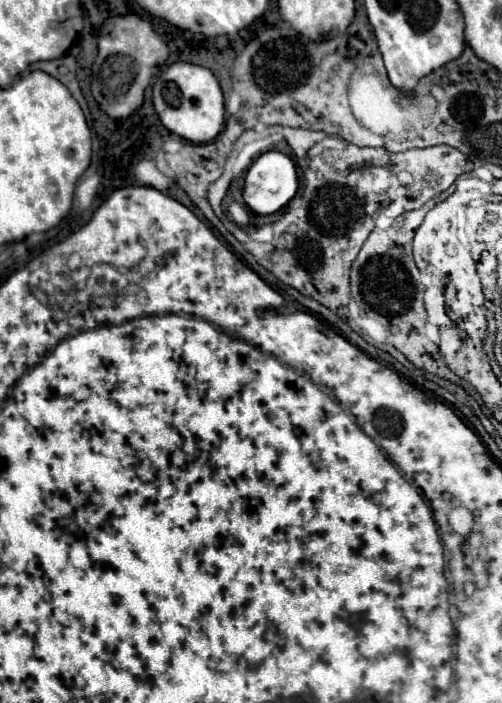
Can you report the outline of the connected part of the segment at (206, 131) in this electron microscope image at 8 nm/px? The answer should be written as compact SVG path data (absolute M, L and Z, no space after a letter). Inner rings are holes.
M189 62L171 64L153 86L153 106L169 132L195 144L215 140L225 124L225 106L219 80L213 76L209 68L197 64ZM177 90L181 94L181 100L177 100Z

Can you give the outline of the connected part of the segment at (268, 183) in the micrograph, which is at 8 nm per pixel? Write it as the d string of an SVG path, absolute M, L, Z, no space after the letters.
M271 150L271 152L261 154L251 164L251 168L247 170L243 200L257 214L273 214L273 212L281 210L281 208L285 208L295 198L297 190L299 190L299 176L297 176L295 162L287 154Z

